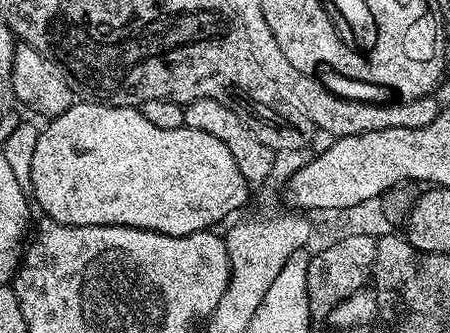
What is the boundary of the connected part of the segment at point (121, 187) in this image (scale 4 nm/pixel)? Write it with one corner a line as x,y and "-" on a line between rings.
86,101
72,102
69,109
65,109
65,113
54,116
50,120
51,123
39,136
35,139
35,148
31,151
31,187
29,183
29,191
35,199
39,202
39,207
44,211
46,218
52,223
64,223
65,225
105,225
106,227
136,227
137,229
145,229
146,231
156,231
162,235
188,235
189,233
197,233
198,231
205,231
214,228
214,223
219,223
222,219
230,220
231,214
234,211
239,211
247,203
247,190
249,184
245,177
241,177
241,169
237,169
237,161
233,161
233,153
229,153
229,149
225,149
225,145
221,145
221,141
217,141
217,137
209,137
209,133
201,133
192,127
182,127
181,129
157,129
157,125
153,125
149,121
145,121
145,117
139,112
138,106
135,105
112,105
110,103
88,103

